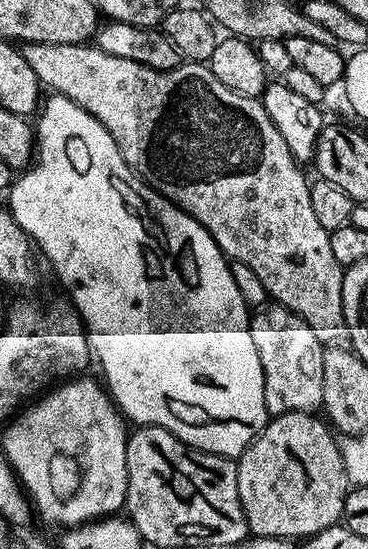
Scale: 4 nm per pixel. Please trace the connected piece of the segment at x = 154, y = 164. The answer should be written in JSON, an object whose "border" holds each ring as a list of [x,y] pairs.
{"border":[[[26,43],[21,46],[24,59],[32,71],[36,71],[36,79],[43,87],[50,85],[55,94],[59,97],[72,99],[82,109],[87,109],[101,125],[106,128],[108,135],[116,143],[120,155],[124,155],[124,163],[128,163],[131,169],[152,186],[162,197],[166,197],[177,209],[183,209],[196,223],[200,223],[212,235],[212,239],[222,249],[230,261],[244,263],[244,267],[252,267],[256,271],[256,279],[264,283],[267,294],[277,304],[292,310],[300,319],[312,327],[316,333],[316,339],[321,341],[323,346],[330,347],[341,342],[346,337],[346,320],[342,314],[342,275],[344,267],[336,263],[336,255],[332,255],[332,243],[330,234],[320,222],[316,220],[316,214],[312,211],[312,199],[310,198],[311,182],[301,173],[300,163],[288,151],[288,143],[284,143],[284,137],[280,131],[276,131],[276,125],[272,119],[268,119],[268,111],[264,111],[261,100],[257,97],[245,97],[220,83],[216,75],[212,75],[209,64],[206,63],[180,63],[174,69],[153,69],[147,65],[136,63],[132,59],[120,59],[116,55],[108,55],[104,51],[93,47],[91,44],[80,45],[53,45],[52,43]]]}

